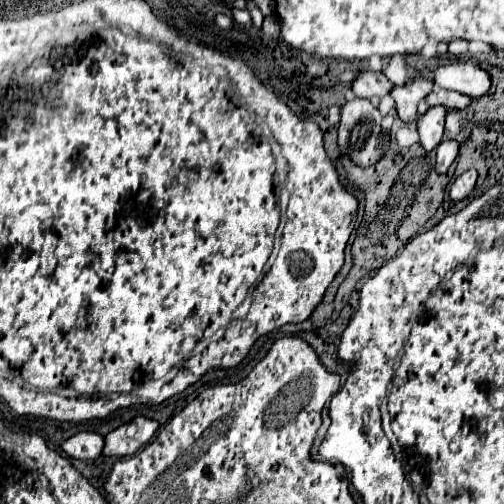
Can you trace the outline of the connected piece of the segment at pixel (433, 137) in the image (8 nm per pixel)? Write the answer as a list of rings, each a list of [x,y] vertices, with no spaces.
[[[432,107],[418,119],[418,133],[422,147],[426,151],[432,151],[440,145],[444,139],[444,119],[448,109],[446,107]]]

